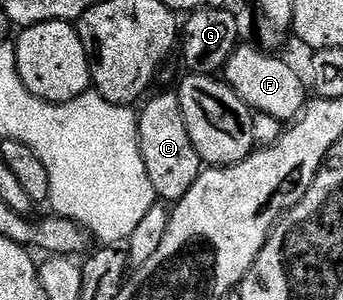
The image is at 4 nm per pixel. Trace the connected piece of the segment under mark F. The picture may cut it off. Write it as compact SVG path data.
M242 42L231 53L223 72L224 82L228 83L239 98L256 113L267 113L282 121L292 121L305 110L307 83L289 63L272 59L260 46Z

